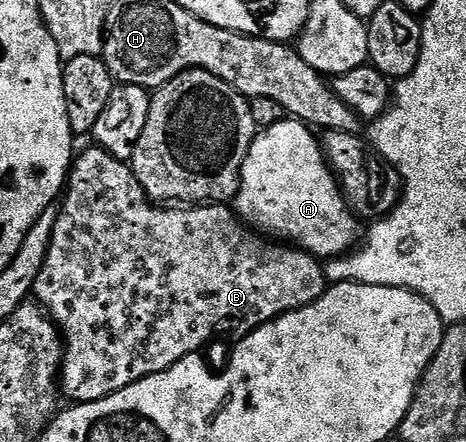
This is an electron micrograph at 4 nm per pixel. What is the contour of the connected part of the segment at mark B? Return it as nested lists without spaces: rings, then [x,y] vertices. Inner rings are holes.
[[[89,146],[81,156],[79,153],[79,155],[77,155],[72,161],[72,167],[68,174],[66,187],[62,193],[62,203],[59,205],[56,213],[54,230],[52,231],[52,237],[50,238],[50,250],[46,254],[46,262],[42,262],[42,270],[38,274],[38,278],[34,282],[32,290],[34,293],[35,303],[39,304],[41,309],[43,309],[47,315],[51,316],[54,323],[56,323],[56,327],[59,328],[60,335],[64,341],[64,361],[60,363],[58,369],[59,387],[62,389],[63,395],[65,392],[65,394],[69,396],[69,401],[78,404],[89,404],[90,402],[98,402],[102,398],[106,398],[115,392],[121,392],[126,386],[130,386],[134,382],[138,382],[150,374],[158,374],[162,370],[166,370],[170,366],[174,366],[182,358],[199,353],[201,351],[200,347],[202,347],[207,340],[214,339],[219,332],[229,332],[230,335],[236,336],[235,338],[243,338],[247,336],[249,332],[255,330],[255,328],[261,328],[262,325],[269,324],[271,320],[277,320],[279,316],[285,316],[287,312],[293,312],[299,308],[304,308],[310,302],[314,302],[318,298],[322,298],[325,287],[326,277],[324,274],[324,264],[321,263],[317,257],[313,256],[312,253],[305,252],[303,248],[289,246],[284,242],[273,242],[271,239],[265,238],[259,231],[253,230],[247,223],[245,223],[245,221],[241,220],[231,207],[225,206],[224,204],[209,203],[207,206],[157,206],[153,201],[148,199],[147,194],[142,190],[142,186],[138,182],[138,178],[132,172],[131,163],[114,158],[109,152],[104,152],[100,148]]]

